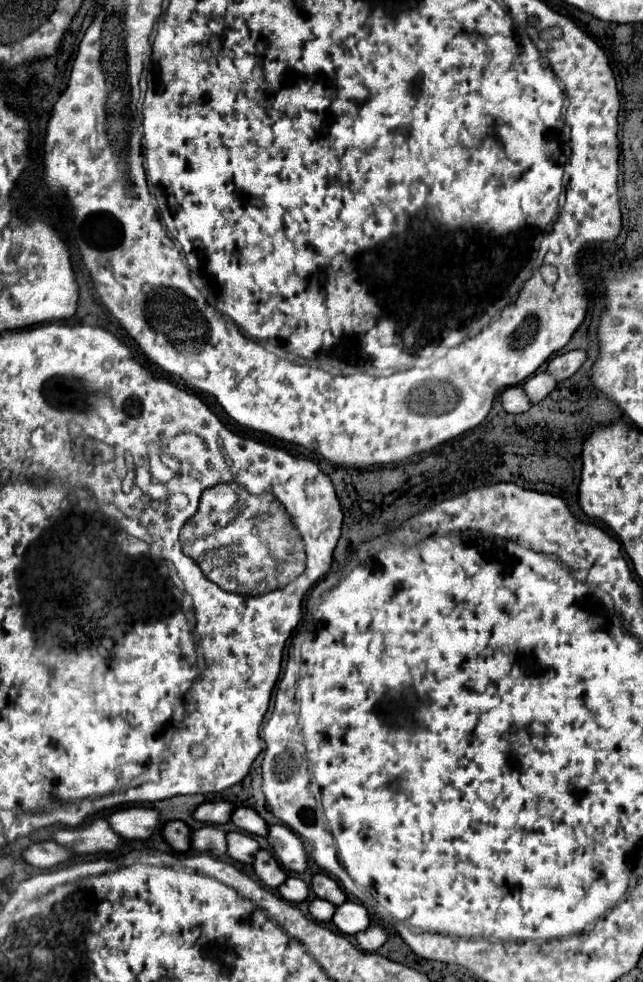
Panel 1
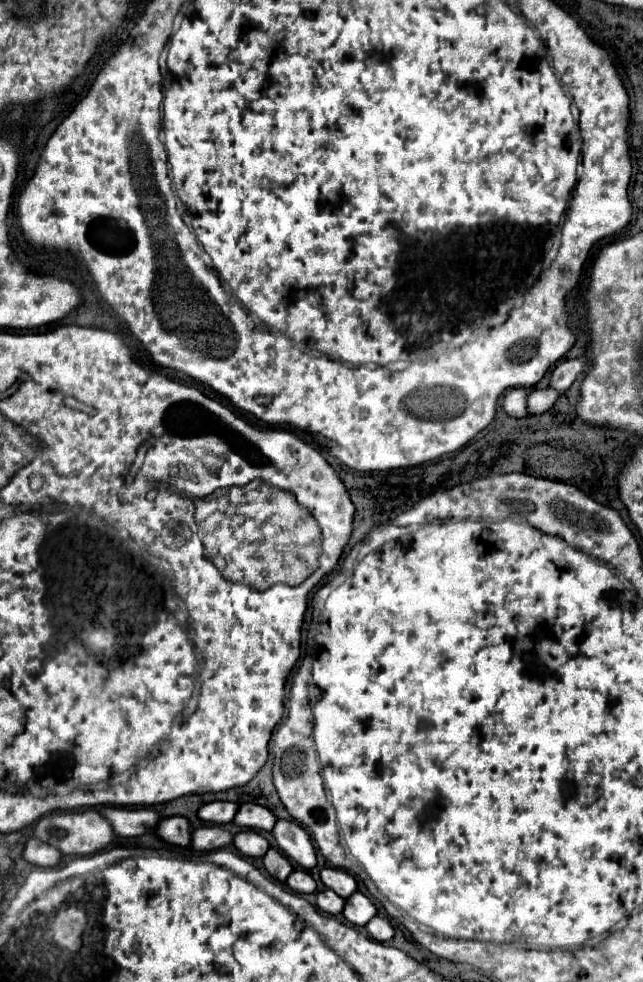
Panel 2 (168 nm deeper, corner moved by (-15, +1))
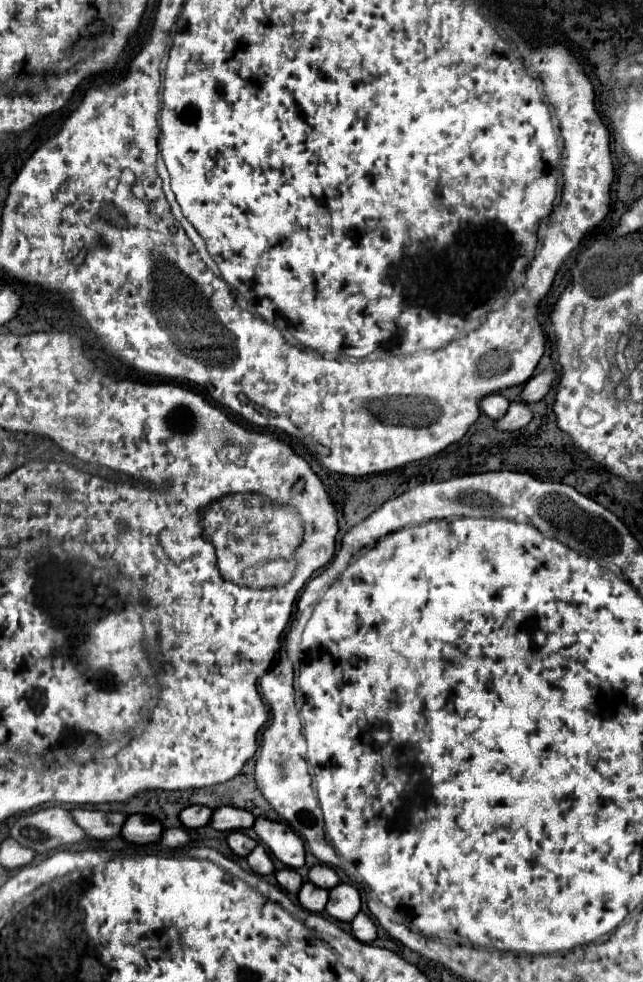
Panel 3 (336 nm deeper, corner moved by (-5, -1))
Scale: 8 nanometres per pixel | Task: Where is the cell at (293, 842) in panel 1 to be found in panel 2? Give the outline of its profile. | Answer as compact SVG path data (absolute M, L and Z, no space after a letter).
M277 820L271 834L273 834L279 850L283 850L283 854L287 858L295 860L305 870L315 868L315 864L317 864L315 848L313 848L311 838L305 832L305 828L301 828L297 822L291 822L291 820Z

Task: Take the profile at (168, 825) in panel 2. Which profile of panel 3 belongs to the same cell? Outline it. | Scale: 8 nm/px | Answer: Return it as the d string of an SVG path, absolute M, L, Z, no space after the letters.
M131 814L121 830L121 836L133 844L153 844L159 842L163 826L155 820L147 820L145 814Z

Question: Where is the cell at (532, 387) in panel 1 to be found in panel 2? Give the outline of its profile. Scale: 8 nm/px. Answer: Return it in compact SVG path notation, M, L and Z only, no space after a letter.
M535 388L535 390L531 390L529 398L527 398L527 414L533 416L533 414L547 412L557 398L559 398L559 392L551 390L551 388L543 388L543 390Z

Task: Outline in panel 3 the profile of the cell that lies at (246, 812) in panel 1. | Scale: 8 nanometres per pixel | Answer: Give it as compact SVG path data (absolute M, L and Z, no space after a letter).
M223 806L213 812L211 826L215 830L245 830L251 828L255 822L255 816L249 810L233 808L233 806Z

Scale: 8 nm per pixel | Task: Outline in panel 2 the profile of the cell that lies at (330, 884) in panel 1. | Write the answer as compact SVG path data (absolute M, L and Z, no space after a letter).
M323 868L321 870L321 880L327 888L331 888L335 894L339 894L341 898L347 898L351 896L351 892L357 890L357 882L355 878L341 870L341 868Z

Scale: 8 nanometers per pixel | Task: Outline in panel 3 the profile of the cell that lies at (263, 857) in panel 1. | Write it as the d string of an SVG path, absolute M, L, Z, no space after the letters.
M257 846L249 856L247 856L247 862L251 866L251 870L259 876L267 876L267 874L273 874L275 872L275 866L269 858L269 854L265 852L263 846Z

